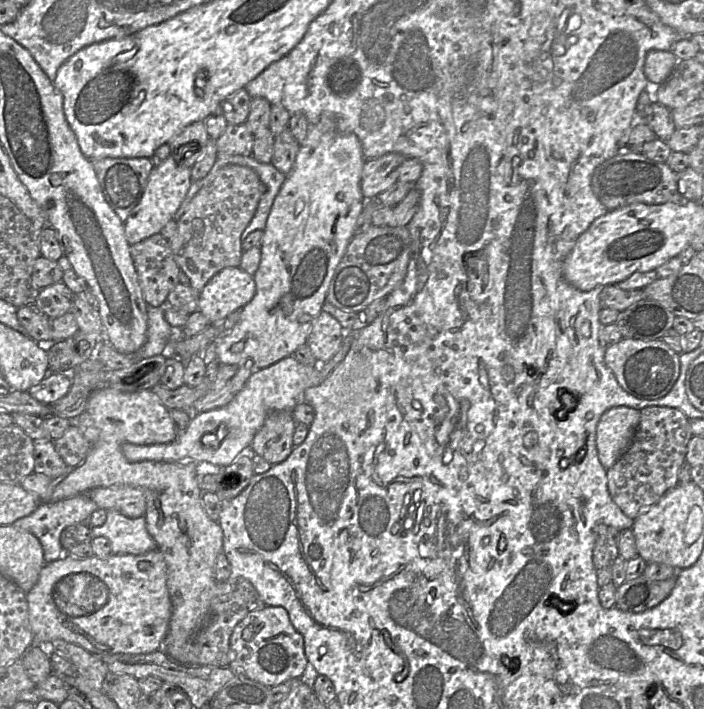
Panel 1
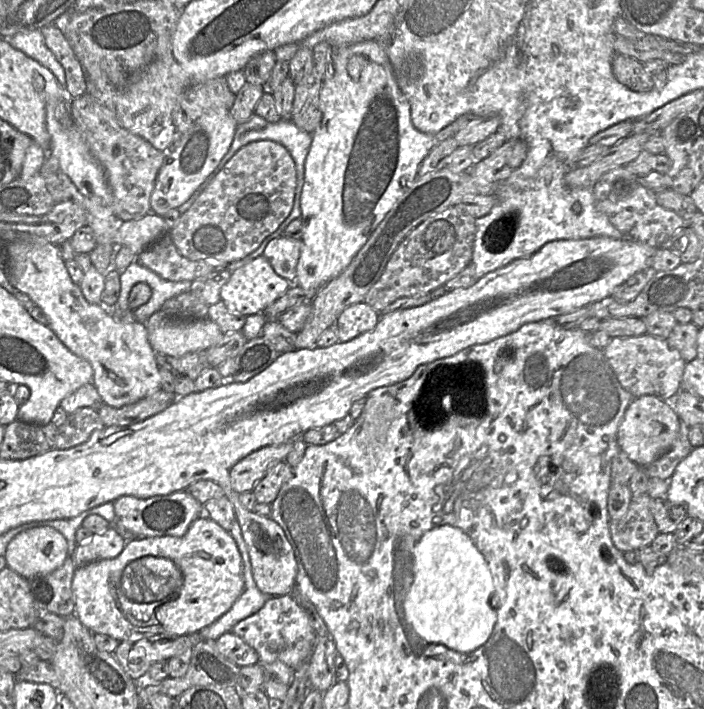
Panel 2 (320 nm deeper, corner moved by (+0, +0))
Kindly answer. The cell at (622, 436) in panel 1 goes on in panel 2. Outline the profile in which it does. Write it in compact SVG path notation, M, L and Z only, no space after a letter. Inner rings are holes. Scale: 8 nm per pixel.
M651 395L636 397L629 404L618 427L619 449L639 467L647 466L671 448L678 436L680 425L680 418L670 401Z

